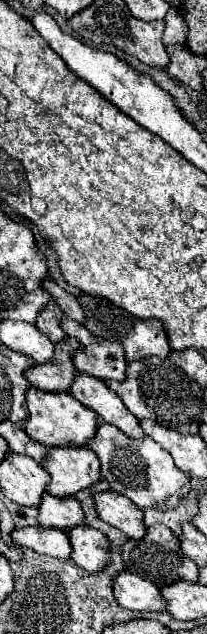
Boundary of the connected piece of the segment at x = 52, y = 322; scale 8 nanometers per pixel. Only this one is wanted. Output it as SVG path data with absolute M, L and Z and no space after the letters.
M50 303L48 307L44 307L44 311L40 311L38 319L36 319L36 327L48 335L48 339L52 339L52 343L60 343L62 339L66 339L66 331L62 329L62 311L56 303Z

